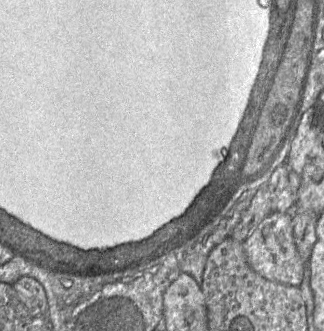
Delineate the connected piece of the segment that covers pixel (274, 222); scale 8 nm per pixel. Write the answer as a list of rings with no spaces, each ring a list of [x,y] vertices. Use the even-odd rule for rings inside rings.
[[[272,212],[242,243],[247,261],[255,272],[270,281],[299,287],[306,263],[296,248],[292,220],[293,212]]]

